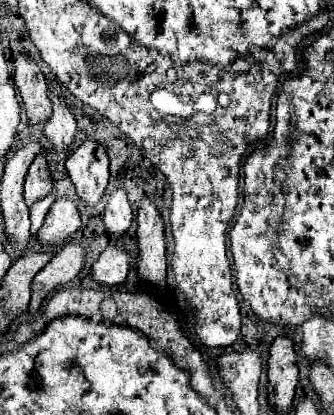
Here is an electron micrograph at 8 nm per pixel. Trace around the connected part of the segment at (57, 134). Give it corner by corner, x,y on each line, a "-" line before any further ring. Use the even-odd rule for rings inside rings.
52,95
50,99
52,99
54,113
52,113
50,121
44,125
44,137
48,139
50,147
60,153
60,151
70,149
70,145
74,141
76,119
70,113
70,109
66,107
66,103
62,103
56,95

